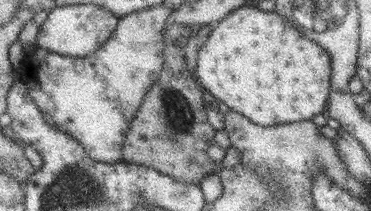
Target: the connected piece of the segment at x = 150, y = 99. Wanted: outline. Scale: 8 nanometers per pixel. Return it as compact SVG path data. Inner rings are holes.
M171 24L163 33L164 60L159 78L151 92L143 96L141 105L125 134L121 161L138 163L167 174L175 181L198 185L213 170L213 160L205 151L214 143L215 130L207 122L203 106L203 90L193 73L186 68L184 45L194 28L191 25Z

